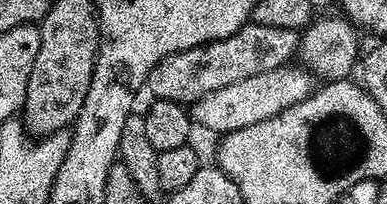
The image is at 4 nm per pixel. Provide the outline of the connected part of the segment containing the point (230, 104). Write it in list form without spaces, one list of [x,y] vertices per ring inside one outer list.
[[[288,64],[273,68],[273,72],[261,72],[258,76],[237,80],[237,84],[228,84],[226,88],[217,88],[217,92],[209,92],[209,96],[201,96],[201,100],[190,107],[191,117],[196,127],[204,126],[216,136],[222,136],[249,128],[249,124],[261,124],[261,120],[269,120],[285,112],[285,108],[301,104],[301,100],[311,97],[316,86],[311,71],[299,64]]]

